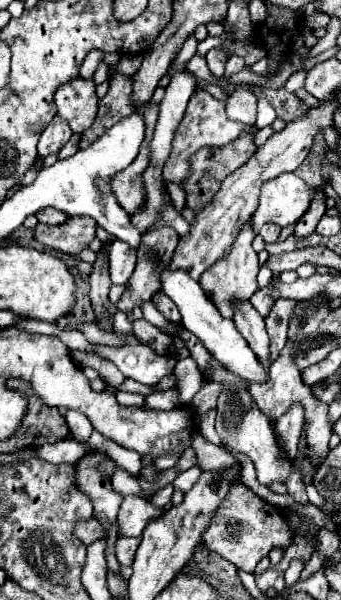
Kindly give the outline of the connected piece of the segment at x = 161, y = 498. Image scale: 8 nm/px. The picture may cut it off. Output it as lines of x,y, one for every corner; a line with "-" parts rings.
169,484
169,486
165,486
163,490
159,490
159,492
155,492
155,496
151,498
151,502
155,504
155,506
167,506
169,502
171,502
171,496
173,496
173,486

